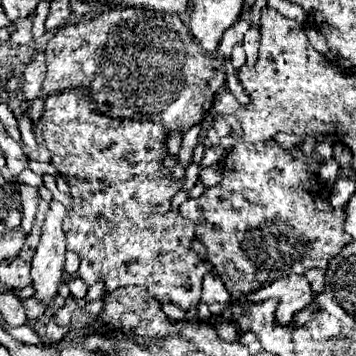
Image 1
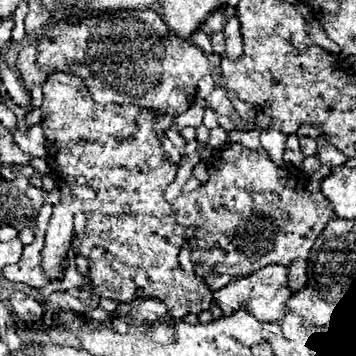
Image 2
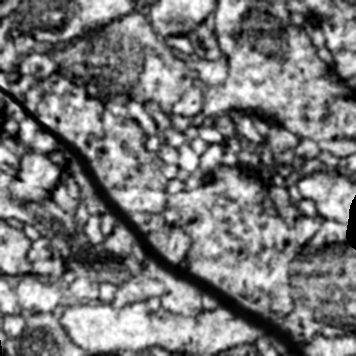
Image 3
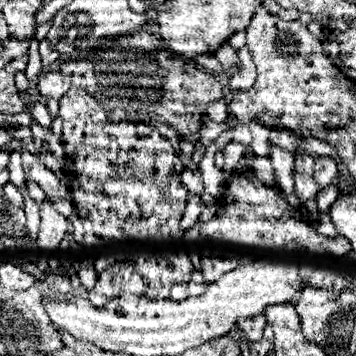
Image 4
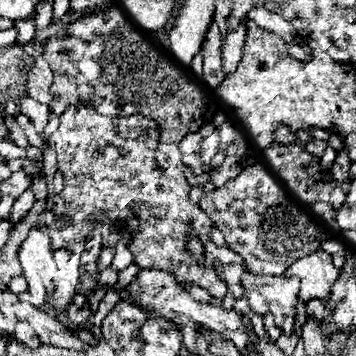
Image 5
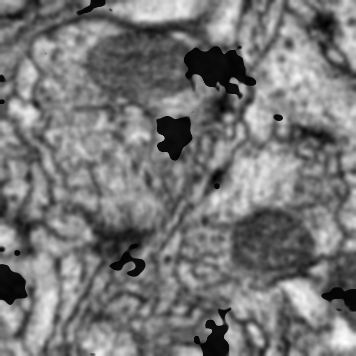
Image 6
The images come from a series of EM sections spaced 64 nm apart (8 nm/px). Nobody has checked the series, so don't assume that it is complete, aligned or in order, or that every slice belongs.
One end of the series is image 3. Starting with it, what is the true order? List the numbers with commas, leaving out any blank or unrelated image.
3, 4, 2, 1, 5, 6

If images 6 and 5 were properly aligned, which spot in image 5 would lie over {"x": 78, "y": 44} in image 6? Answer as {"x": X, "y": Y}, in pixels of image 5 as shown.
{"x": 94, "y": 36}

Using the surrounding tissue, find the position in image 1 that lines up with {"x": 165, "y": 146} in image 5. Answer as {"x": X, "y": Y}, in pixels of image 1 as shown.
{"x": 164, "y": 149}

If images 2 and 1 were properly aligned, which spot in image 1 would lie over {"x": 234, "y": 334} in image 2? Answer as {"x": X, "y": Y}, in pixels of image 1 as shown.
{"x": 225, "y": 327}

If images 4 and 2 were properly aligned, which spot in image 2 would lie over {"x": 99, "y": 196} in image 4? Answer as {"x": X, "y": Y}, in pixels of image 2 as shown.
{"x": 82, "y": 165}

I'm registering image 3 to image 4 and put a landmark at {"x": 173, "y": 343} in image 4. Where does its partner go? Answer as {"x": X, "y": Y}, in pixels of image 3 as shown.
{"x": 203, "y": 343}

